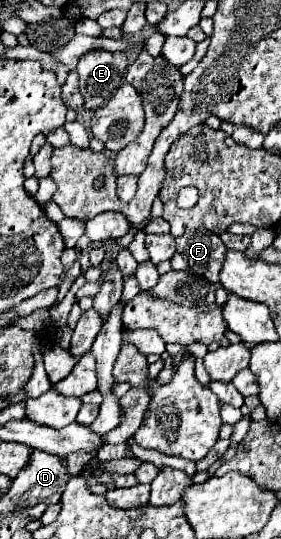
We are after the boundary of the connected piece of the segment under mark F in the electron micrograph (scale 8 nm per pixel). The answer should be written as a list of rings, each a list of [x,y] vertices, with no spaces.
[[[206,229],[186,231],[176,239],[176,255],[170,259],[174,271],[188,271],[218,283],[226,247],[220,237]]]

